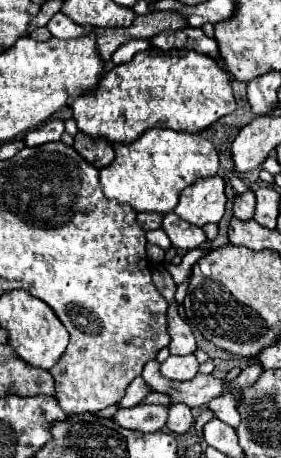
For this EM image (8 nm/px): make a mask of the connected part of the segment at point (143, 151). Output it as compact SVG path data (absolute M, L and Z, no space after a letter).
M170 128L146 130L132 144L108 144L106 140L92 140L90 136L78 132L74 136L74 150L84 160L94 164L94 168L102 168L100 186L104 196L110 200L118 200L120 204L128 204L136 212L168 214L178 204L178 196L186 186L194 184L200 178L218 174L218 152L214 150L210 140L202 138L200 134L176 132Z

